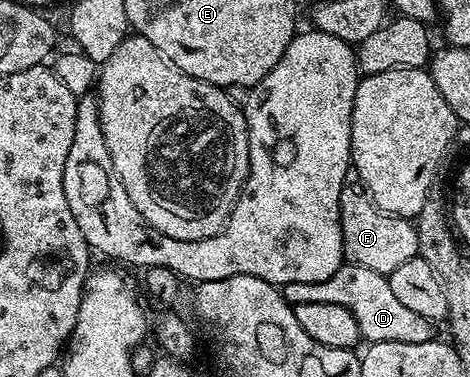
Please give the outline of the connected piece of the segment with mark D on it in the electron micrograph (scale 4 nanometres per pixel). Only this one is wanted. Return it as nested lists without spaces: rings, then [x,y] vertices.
[[[343,262],[342,266],[328,277],[328,281],[315,283],[288,283],[281,288],[282,296],[290,304],[324,301],[328,305],[344,305],[352,317],[356,317],[356,325],[360,329],[362,339],[367,344],[400,341],[408,345],[420,345],[424,341],[435,338],[435,324],[408,309],[399,298],[392,293],[389,278],[376,269],[364,269],[364,265]]]

